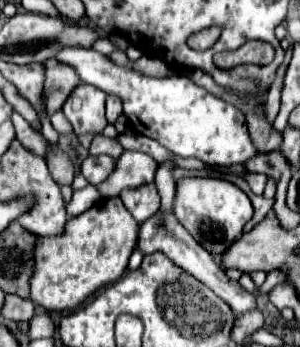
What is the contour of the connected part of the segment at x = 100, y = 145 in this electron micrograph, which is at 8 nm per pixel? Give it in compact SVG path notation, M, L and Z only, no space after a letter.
M94 136L94 140L92 140L92 144L90 144L90 154L110 154L110 156L114 156L114 158L118 158L122 152L124 152L124 148L120 146L120 142L118 140L114 140L114 138L108 138L108 136Z

